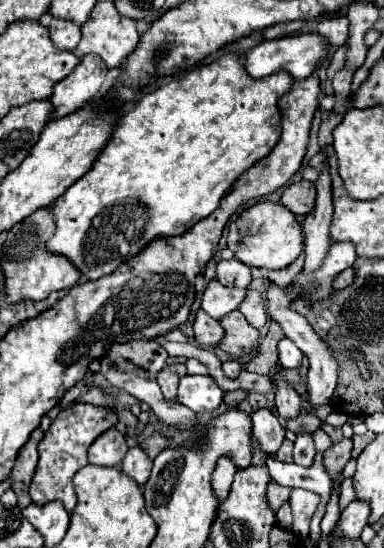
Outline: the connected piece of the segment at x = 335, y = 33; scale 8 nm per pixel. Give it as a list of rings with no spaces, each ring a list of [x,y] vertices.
[[[334,16],[334,18],[326,18],[326,20],[322,18],[318,22],[318,32],[328,38],[328,42],[332,46],[332,52],[346,42],[346,38],[348,38],[348,24],[350,22],[348,22],[346,16]]]

